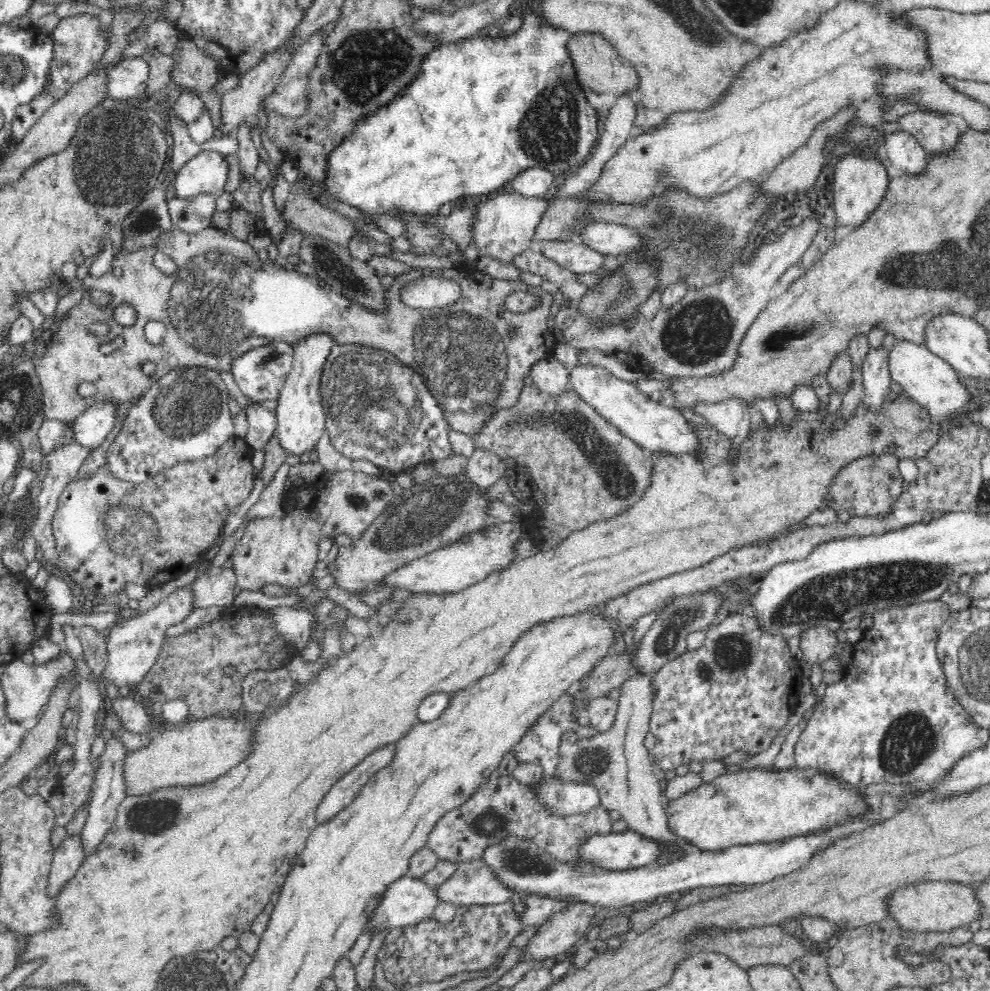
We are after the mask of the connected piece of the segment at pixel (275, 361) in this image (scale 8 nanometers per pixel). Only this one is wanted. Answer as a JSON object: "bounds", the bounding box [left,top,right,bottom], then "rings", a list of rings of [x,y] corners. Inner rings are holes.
{"bounds":[230,340,295,403],"rings":[[[281,340],[271,341],[267,345],[244,351],[242,356],[232,359],[230,372],[232,372],[232,378],[238,384],[240,392],[253,402],[263,403],[265,400],[277,400],[284,390],[288,374],[292,370],[294,354],[295,345]]]}

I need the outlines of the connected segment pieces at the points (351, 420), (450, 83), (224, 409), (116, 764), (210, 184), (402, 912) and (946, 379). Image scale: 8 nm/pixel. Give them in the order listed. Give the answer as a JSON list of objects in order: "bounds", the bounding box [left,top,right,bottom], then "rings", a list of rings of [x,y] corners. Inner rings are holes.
[{"bounds":[319,343,456,476],"rings":[[[362,343],[332,344],[323,364],[319,391],[327,414],[325,430],[330,442],[350,460],[368,460],[378,470],[398,476],[410,474],[422,464],[432,465],[456,456],[450,439],[452,426],[440,401],[414,368],[406,366],[406,363],[386,349]]]},{"bounds":[325,17,600,215],"rings":[[[529,17],[516,32],[508,36],[492,38],[490,35],[478,35],[451,43],[444,42],[424,61],[423,72],[420,72],[415,84],[390,105],[362,118],[352,137],[332,154],[331,177],[325,182],[326,188],[340,201],[377,214],[388,215],[389,208],[393,206],[402,206],[407,210],[416,211],[417,214],[432,214],[433,211],[447,208],[451,201],[456,201],[460,196],[485,195],[495,191],[528,168],[539,167],[550,170],[553,174],[564,174],[576,165],[584,163],[593,153],[598,140],[600,112],[590,104],[586,92],[582,90],[583,82],[580,81],[578,69],[568,49],[569,38],[570,34],[565,30],[552,28],[540,23],[536,18]]]},{"bounds":[107,366,236,486],"rings":[[[171,366],[168,372],[164,376],[160,376],[158,380],[155,380],[148,388],[135,400],[132,400],[132,404],[128,406],[126,410],[126,416],[122,420],[122,426],[118,430],[118,434],[114,438],[114,441],[110,443],[107,450],[107,468],[114,478],[121,480],[124,484],[129,483],[133,486],[142,485],[143,482],[150,481],[156,478],[162,471],[166,469],[174,468],[178,465],[192,465],[196,462],[202,462],[215,455],[222,446],[229,444],[236,436],[234,434],[234,416],[228,409],[228,386],[224,384],[224,378],[220,377],[220,370],[212,369],[212,366]]]},{"bounds":[83,738,127,850],"rings":[[[115,738],[106,743],[106,750],[98,764],[100,772],[96,776],[96,792],[90,804],[90,818],[83,827],[84,843],[92,850],[104,836],[112,819],[116,818],[118,803],[125,797],[121,777],[121,762],[127,753]]]},{"bounds":[172,151,228,198],"rings":[[[206,151],[184,161],[174,170],[172,188],[176,198],[192,198],[200,194],[217,195],[223,190],[228,164],[220,153]]]},{"bounds":[363,874,438,940],"rings":[[[408,874],[388,883],[385,889],[372,910],[365,916],[363,932],[366,932],[372,940],[388,930],[396,930],[396,928],[405,930],[409,926],[422,922],[426,917],[433,915],[434,908],[438,905],[433,887],[424,879],[416,879]]]},{"bounds":[889,340,967,419],"rings":[[[899,340],[889,354],[889,369],[891,380],[901,386],[901,390],[910,397],[930,407],[935,419],[956,410],[967,398],[963,388],[957,383],[957,375],[952,367],[934,356],[923,344]]]}]

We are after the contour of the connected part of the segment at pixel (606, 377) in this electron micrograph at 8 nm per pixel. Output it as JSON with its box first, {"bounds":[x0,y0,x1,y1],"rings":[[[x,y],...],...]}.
{"bounds":[568,363,695,453],"rings":[[[596,363],[574,364],[568,373],[569,386],[582,395],[606,420],[616,425],[628,438],[647,452],[670,449],[674,453],[691,449],[695,436],[678,407],[662,404],[654,395],[646,395],[636,383],[618,378],[608,369]]]}

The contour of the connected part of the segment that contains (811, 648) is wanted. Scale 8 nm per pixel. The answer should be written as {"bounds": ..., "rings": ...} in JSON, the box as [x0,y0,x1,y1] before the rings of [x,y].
{"bounds":[798,625,838,671],"rings":[[[822,625],[806,628],[799,635],[798,646],[802,651],[800,666],[805,671],[814,664],[829,660],[838,644],[835,630]]]}

